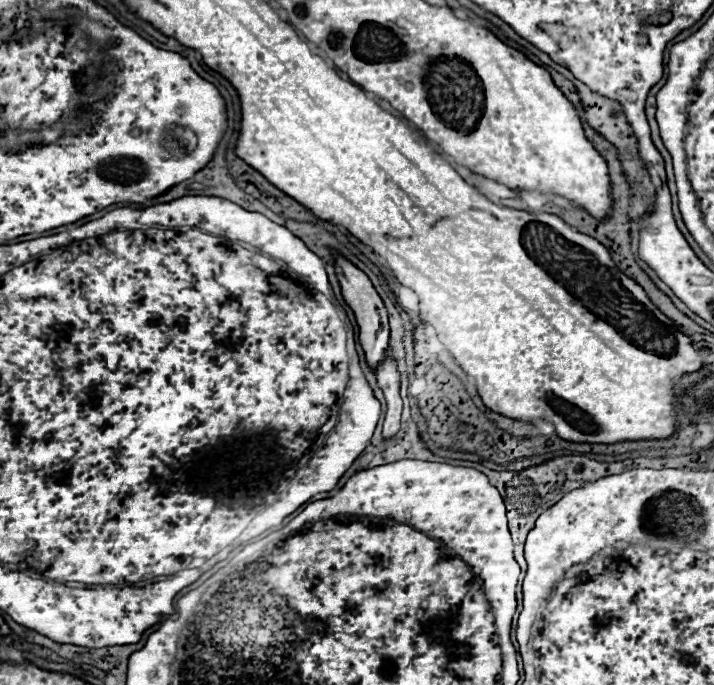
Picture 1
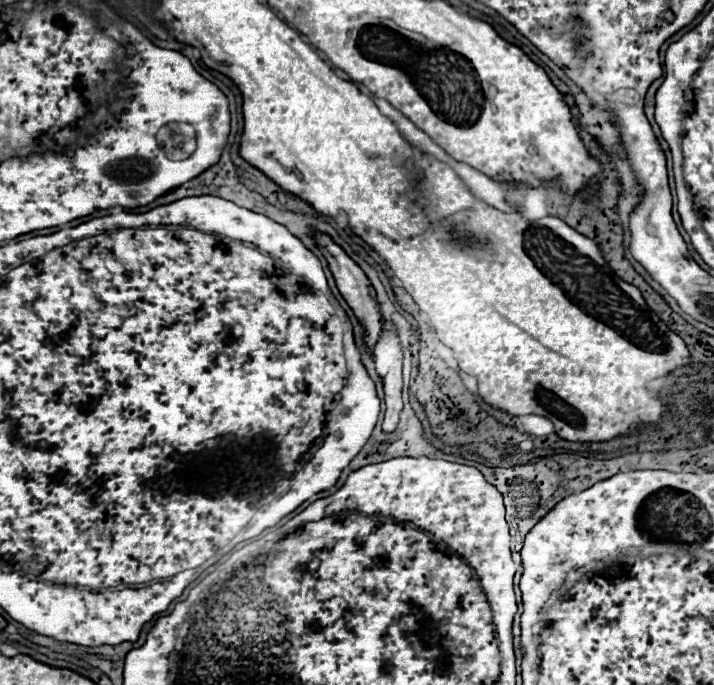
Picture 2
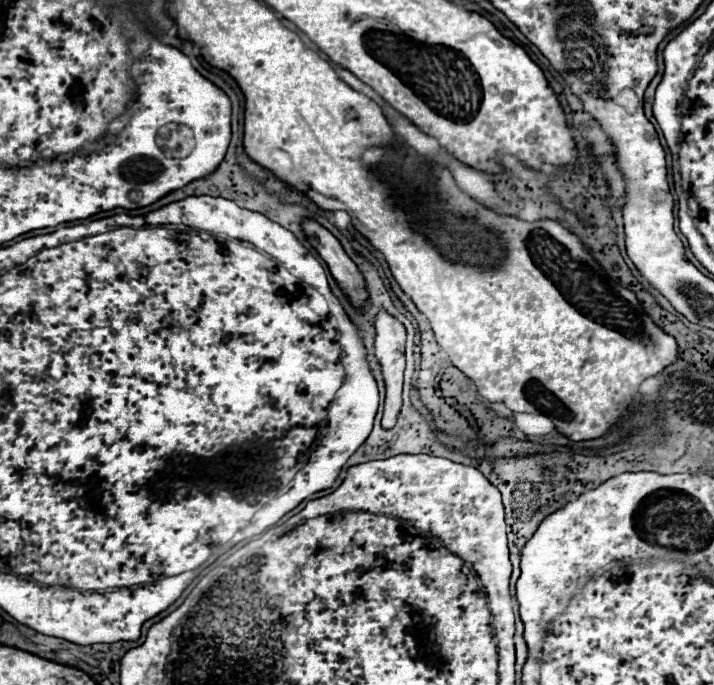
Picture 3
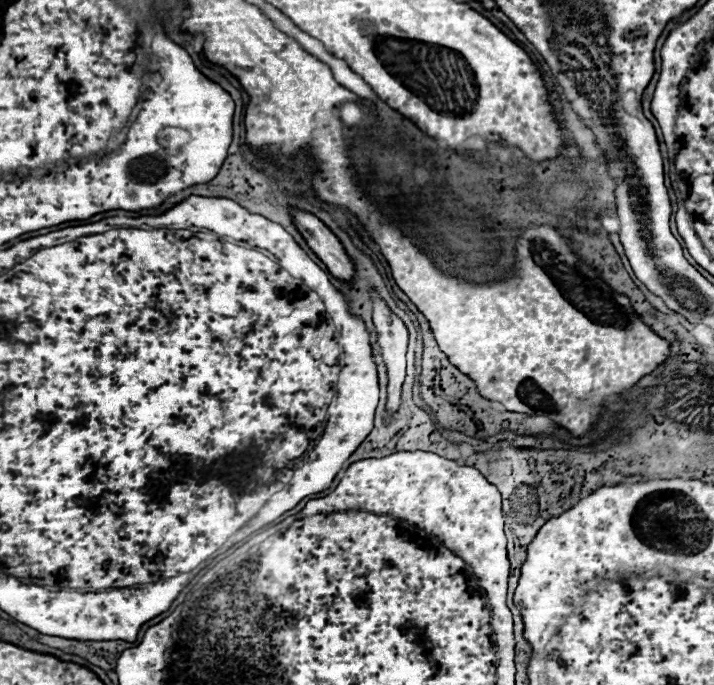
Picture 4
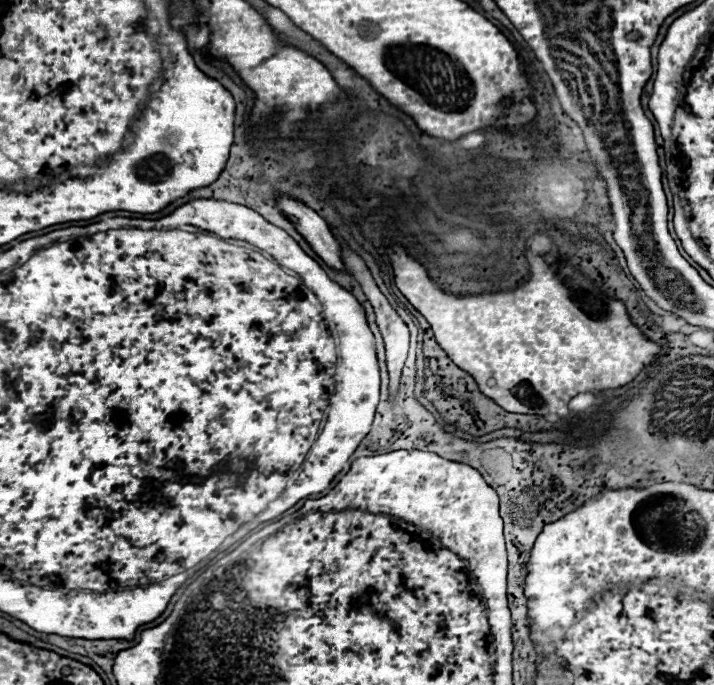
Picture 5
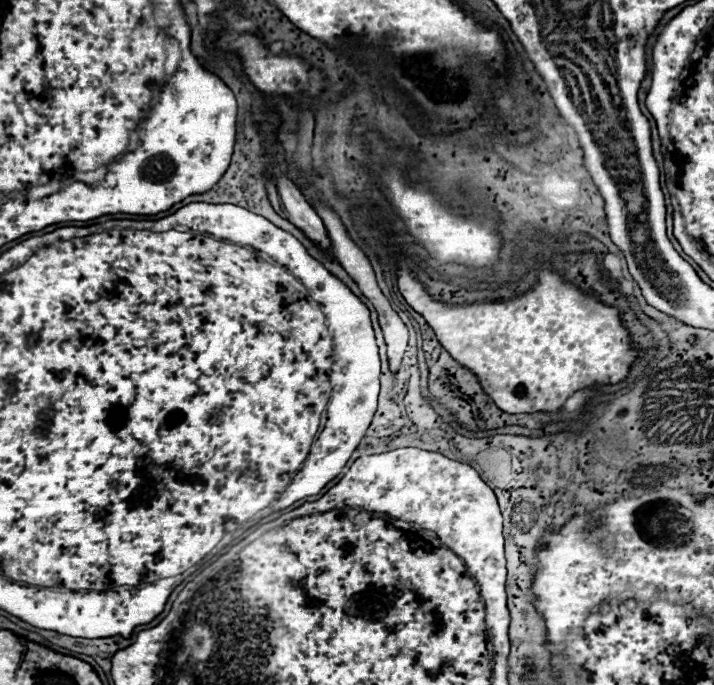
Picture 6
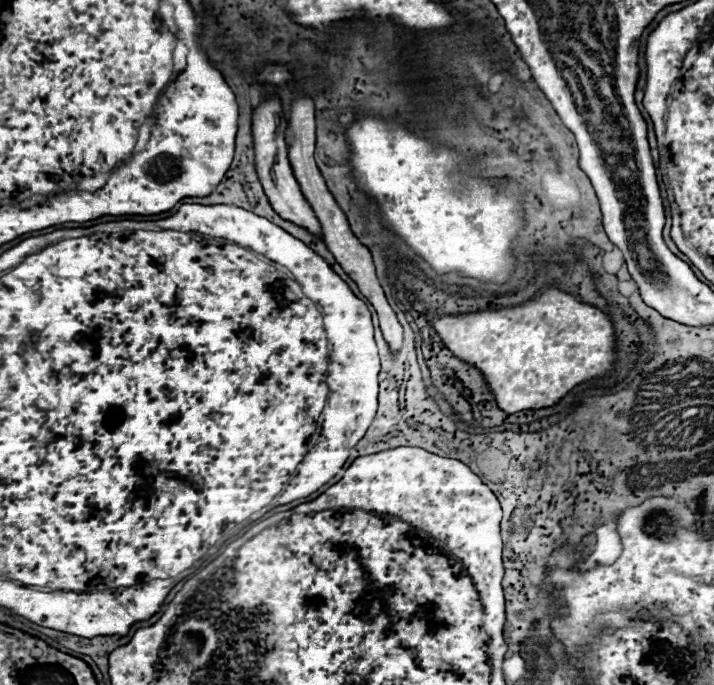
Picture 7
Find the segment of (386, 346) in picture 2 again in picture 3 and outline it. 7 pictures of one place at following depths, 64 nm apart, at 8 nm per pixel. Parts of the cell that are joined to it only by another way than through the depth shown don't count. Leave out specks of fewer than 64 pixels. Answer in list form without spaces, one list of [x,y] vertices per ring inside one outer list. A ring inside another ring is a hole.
[[[386,312],[376,314],[376,358],[386,382],[386,400],[384,400],[384,418],[382,428],[390,430],[396,424],[400,406],[402,406],[402,376],[404,376],[404,326]]]

